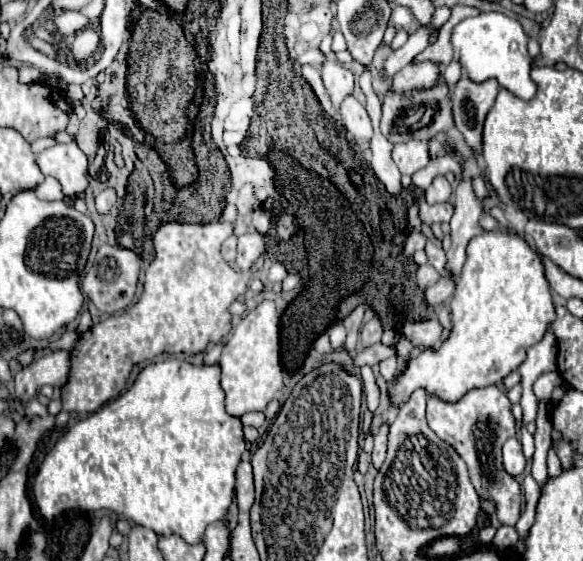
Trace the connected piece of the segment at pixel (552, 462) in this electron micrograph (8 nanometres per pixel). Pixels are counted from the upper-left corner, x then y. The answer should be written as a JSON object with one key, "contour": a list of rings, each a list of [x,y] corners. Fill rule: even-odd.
{"contour":[[[553,446],[549,448],[547,457],[547,467],[549,476],[557,476],[562,470],[557,450]]]}

